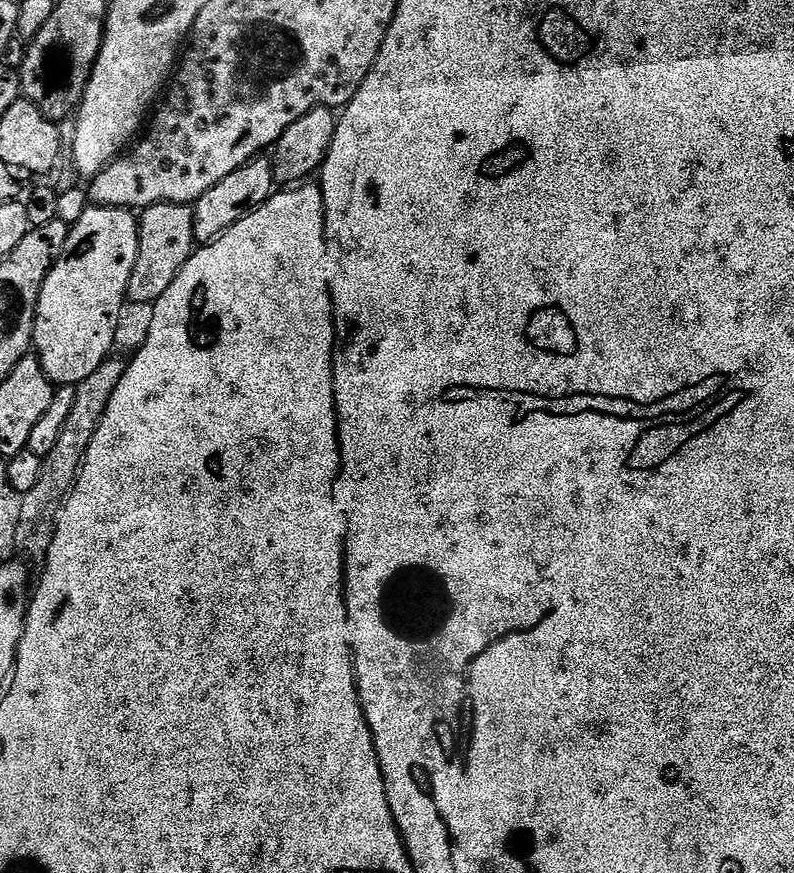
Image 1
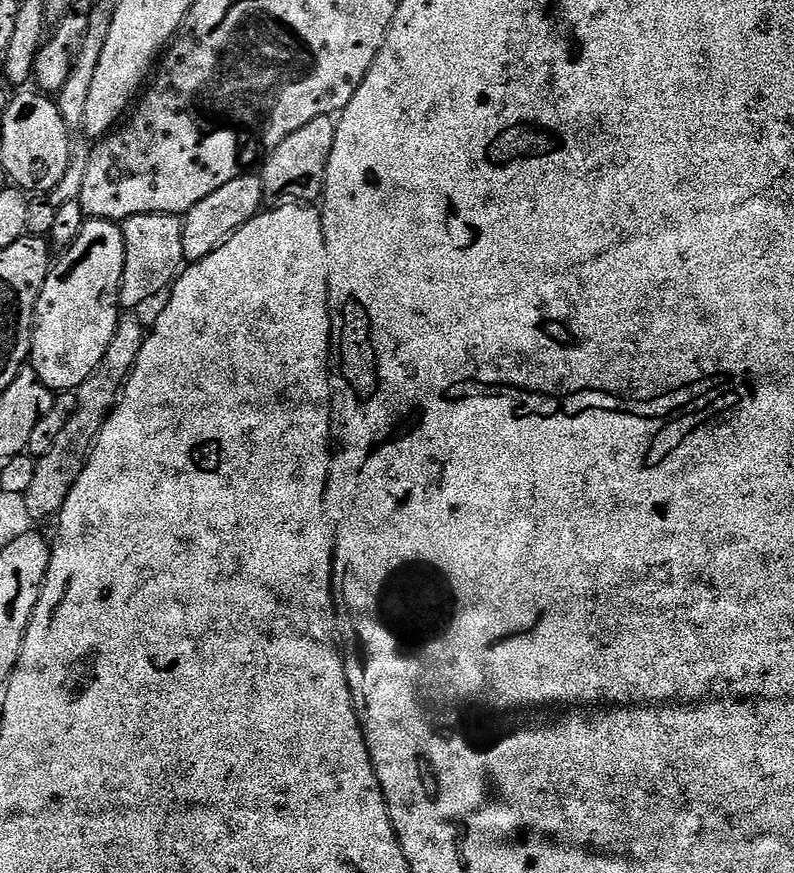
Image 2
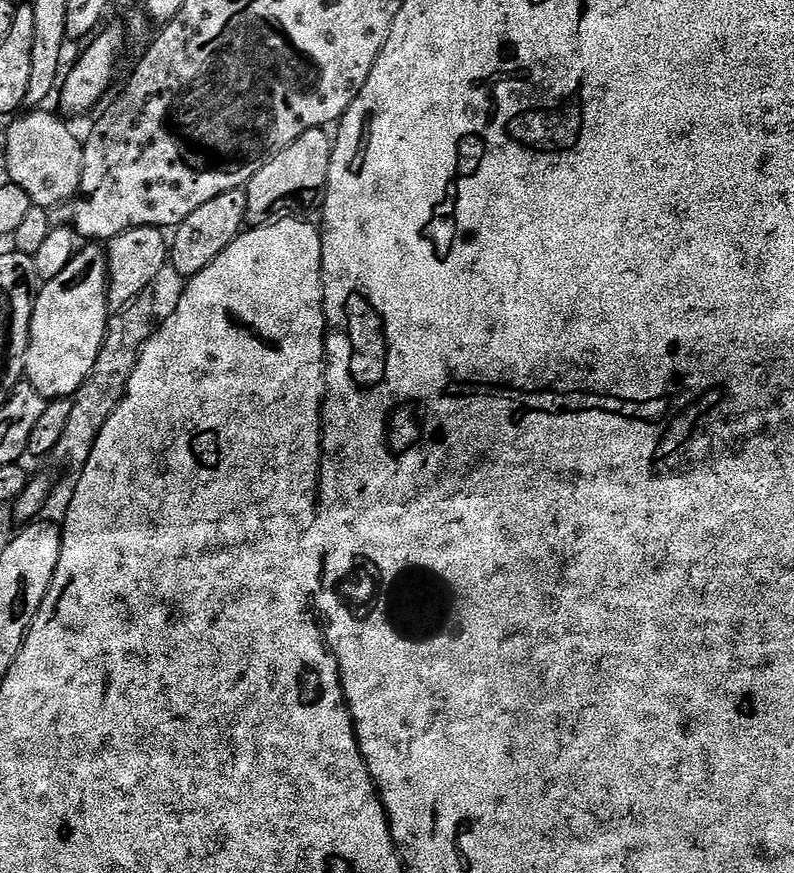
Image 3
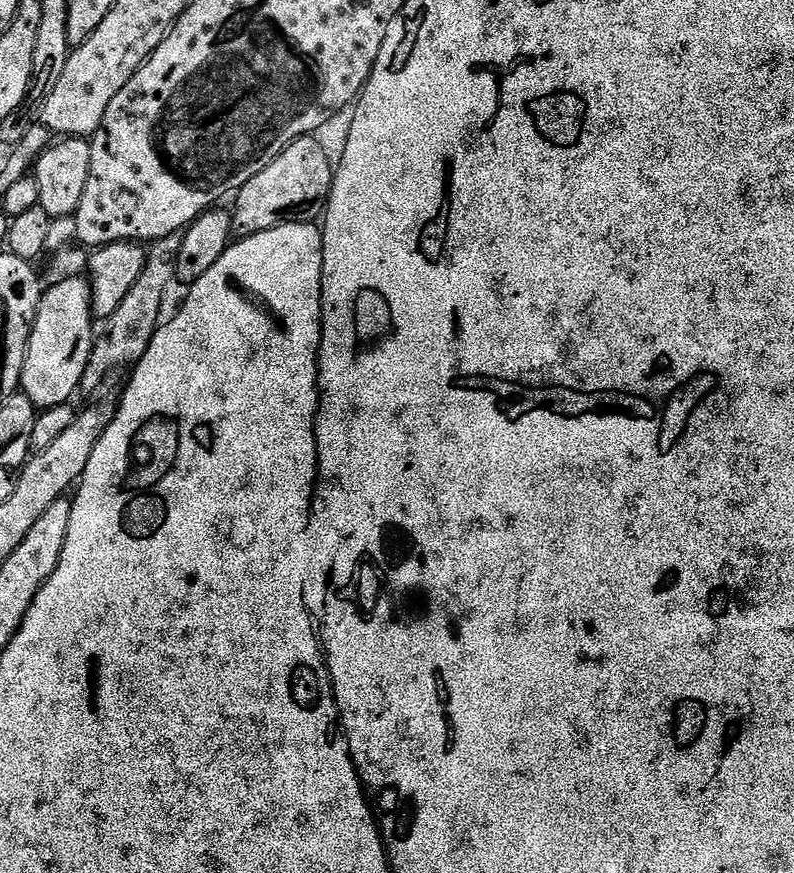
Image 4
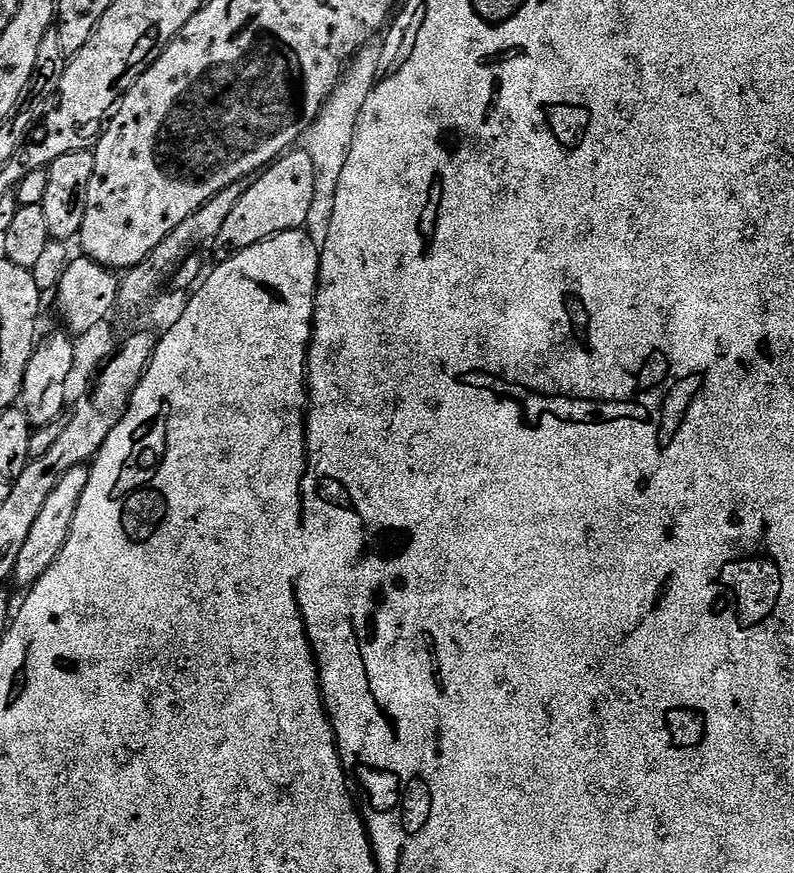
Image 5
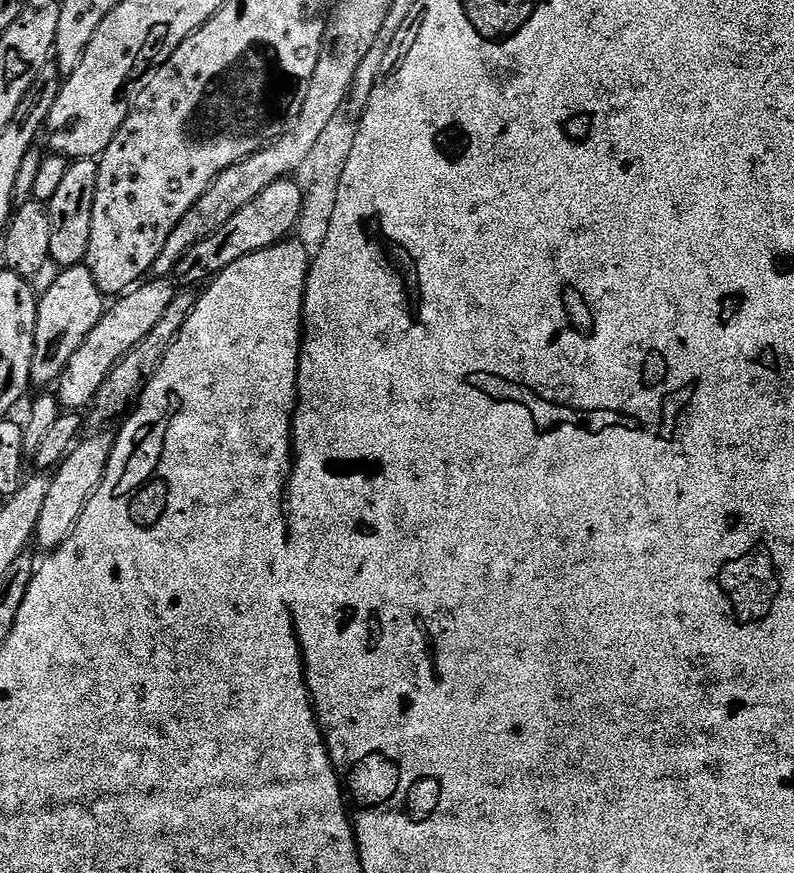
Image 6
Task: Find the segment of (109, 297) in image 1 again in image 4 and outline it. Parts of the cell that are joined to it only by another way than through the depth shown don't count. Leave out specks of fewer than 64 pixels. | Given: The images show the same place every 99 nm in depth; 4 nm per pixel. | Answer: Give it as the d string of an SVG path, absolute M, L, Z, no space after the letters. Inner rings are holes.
M83 275L60 280L45 291L36 308L36 321L28 339L26 358L20 375L22 395L34 402L37 410L60 407L80 392L82 378L90 369L90 354L94 343L92 324L94 317L90 303L90 288ZM84 279L84 280L83 280Z

